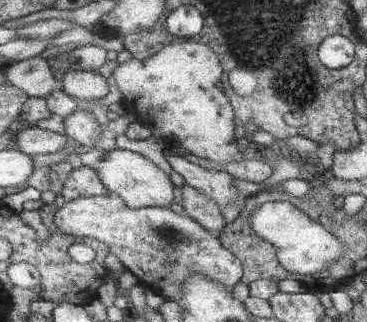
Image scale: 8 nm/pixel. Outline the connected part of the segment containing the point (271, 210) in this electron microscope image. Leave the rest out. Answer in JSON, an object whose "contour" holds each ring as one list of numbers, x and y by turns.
{"contour":[[266,202,256,207,250,218,256,234,277,248,282,266,303,281,328,268,343,255,343,244,336,234,328,232,323,224,310,218,297,206]]}

